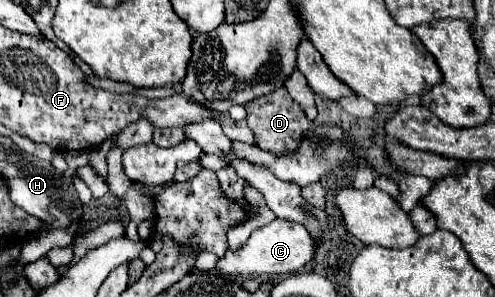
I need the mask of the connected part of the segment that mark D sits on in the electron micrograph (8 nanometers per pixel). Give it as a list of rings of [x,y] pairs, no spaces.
[[[280,87],[260,99],[254,99],[252,103],[246,105],[246,111],[248,111],[246,121],[252,133],[256,135],[258,147],[264,151],[272,151],[274,155],[286,155],[296,151],[296,147],[300,147],[300,139],[304,137],[304,133],[308,133],[310,121],[306,119],[304,109],[288,95],[286,87]]]

